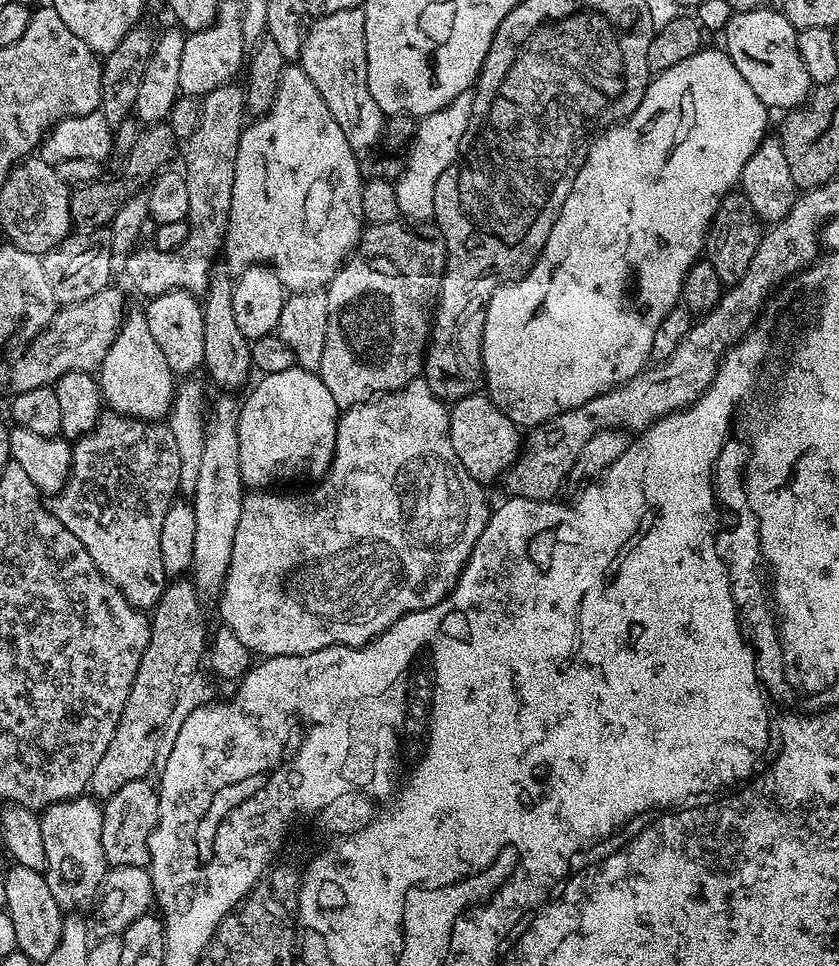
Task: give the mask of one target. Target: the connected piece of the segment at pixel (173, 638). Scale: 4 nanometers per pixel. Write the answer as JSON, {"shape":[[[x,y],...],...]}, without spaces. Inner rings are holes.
{"shape":[[[188,578],[173,579],[165,587],[155,608],[151,609],[152,629],[150,642],[146,642],[146,654],[142,654],[142,662],[138,662],[138,674],[134,674],[130,698],[126,698],[122,718],[118,718],[118,730],[114,730],[114,738],[110,738],[110,746],[106,746],[106,754],[102,754],[88,783],[91,795],[97,801],[110,799],[122,790],[122,786],[126,786],[126,782],[145,779],[153,771],[158,738],[173,711],[178,692],[182,684],[201,667],[206,656],[209,636],[204,629],[204,611],[205,605]]]}

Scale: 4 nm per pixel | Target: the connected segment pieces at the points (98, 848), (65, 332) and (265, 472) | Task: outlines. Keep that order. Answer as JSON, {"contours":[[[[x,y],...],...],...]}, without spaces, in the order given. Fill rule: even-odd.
{"contours":[[[[91,795],[76,796],[73,800],[63,800],[51,804],[39,813],[42,826],[42,843],[46,845],[46,862],[42,869],[46,878],[46,886],[50,886],[50,894],[54,894],[54,902],[58,902],[61,910],[84,910],[95,905],[100,894],[104,875],[109,870],[108,859],[102,850],[102,814],[103,807]]],[[[116,286],[98,290],[98,294],[94,294],[94,298],[86,298],[86,302],[63,305],[48,327],[35,333],[29,339],[32,341],[25,346],[24,353],[9,366],[9,393],[47,388],[55,385],[56,380],[67,372],[95,373],[116,341],[125,319],[124,296]]],[[[295,366],[290,370],[278,370],[278,374],[270,374],[269,376],[261,375],[259,379],[260,381],[257,382],[256,389],[248,397],[243,397],[240,405],[240,417],[238,418],[238,470],[240,471],[240,477],[242,478],[245,489],[268,490],[273,486],[280,486],[283,480],[300,480],[303,476],[308,480],[312,480],[311,482],[323,480],[334,458],[336,427],[340,421],[342,411],[334,402],[334,397],[331,396],[330,390],[326,390],[326,382],[322,382],[322,378],[316,372],[308,372],[304,368],[297,368]]]]}

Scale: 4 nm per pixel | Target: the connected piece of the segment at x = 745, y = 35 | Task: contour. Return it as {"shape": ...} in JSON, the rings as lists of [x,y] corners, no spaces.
{"shape":[[[750,8],[733,11],[730,22],[722,33],[723,51],[738,66],[738,74],[746,78],[750,90],[769,110],[789,110],[805,103],[814,85],[796,41],[797,28],[788,21],[783,11],[772,8]]]}

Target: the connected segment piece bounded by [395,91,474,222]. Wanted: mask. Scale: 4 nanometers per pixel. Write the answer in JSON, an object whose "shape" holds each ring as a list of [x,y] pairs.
{"shape":[[[467,91],[458,94],[458,98],[451,100],[442,110],[434,110],[434,114],[423,117],[417,123],[416,139],[406,152],[404,173],[395,181],[401,217],[412,222],[428,222],[435,217],[434,186],[460,155],[460,143],[472,121],[473,110],[474,98],[472,92]]]}

